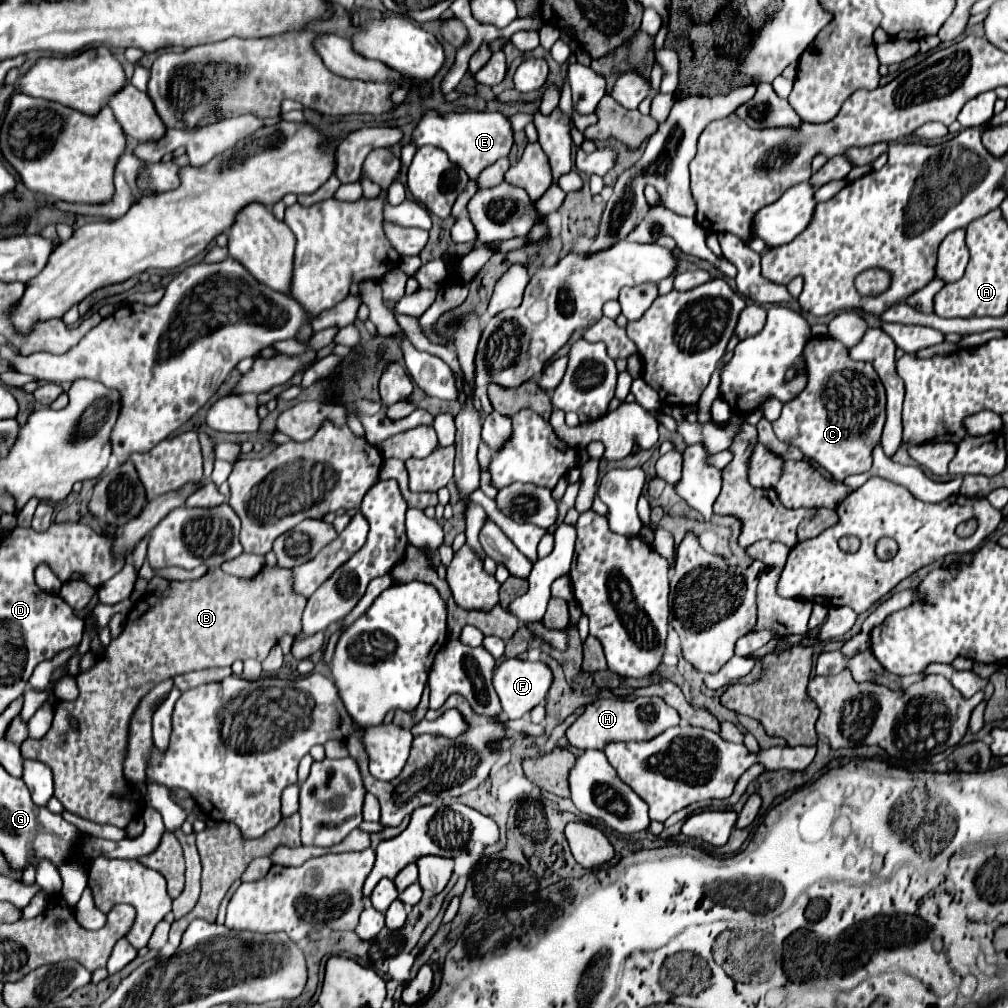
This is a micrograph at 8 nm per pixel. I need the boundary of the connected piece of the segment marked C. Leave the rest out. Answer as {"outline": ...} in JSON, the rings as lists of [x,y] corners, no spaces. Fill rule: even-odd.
{"outline":[[[813,336],[803,350],[807,386],[789,402],[783,404],[781,416],[771,422],[775,436],[781,442],[797,446],[805,458],[815,460],[835,480],[845,480],[851,474],[861,474],[871,468],[873,448],[881,440],[885,424],[885,388],[869,362],[855,362],[849,356],[849,348],[831,336]]]}

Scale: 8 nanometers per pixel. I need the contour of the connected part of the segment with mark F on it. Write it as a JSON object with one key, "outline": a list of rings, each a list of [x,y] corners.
{"outline":[[[505,658],[493,674],[493,686],[495,692],[501,700],[503,712],[509,720],[517,720],[523,718],[525,714],[529,714],[529,710],[533,706],[537,706],[539,702],[543,702],[549,686],[553,682],[553,674],[549,670],[547,664],[543,662],[529,662],[529,660],[521,660],[521,658]]]}

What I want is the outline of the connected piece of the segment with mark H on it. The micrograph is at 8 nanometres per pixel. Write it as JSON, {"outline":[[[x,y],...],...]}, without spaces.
{"outline":[[[657,696],[621,700],[621,698],[597,698],[593,704],[585,706],[583,714],[567,728],[565,736],[569,744],[577,750],[603,750],[605,742],[629,742],[629,740],[649,740],[679,724],[679,714]]]}

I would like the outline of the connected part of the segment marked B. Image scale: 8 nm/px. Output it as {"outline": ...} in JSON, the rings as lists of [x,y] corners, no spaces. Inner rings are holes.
{"outline":[[[241,554],[225,562],[221,568],[209,568],[205,578],[193,582],[171,582],[169,592],[163,598],[145,594],[137,606],[129,612],[121,636],[113,638],[107,646],[107,654],[99,662],[77,676],[79,696],[73,702],[59,701],[54,708],[54,717],[49,732],[39,740],[25,740],[21,744],[21,754],[37,758],[51,766],[55,782],[55,798],[65,810],[87,818],[97,824],[111,824],[125,828],[135,816],[141,814],[143,806],[123,800],[121,794],[129,788],[121,770],[121,754],[125,754],[129,718],[135,712],[139,700],[161,680],[175,678],[177,674],[203,670],[209,666],[231,666],[235,660],[265,660],[269,650],[277,644],[283,634],[297,636],[301,632],[301,610],[305,608],[305,598],[291,590],[291,570],[281,566],[265,566],[265,556]],[[69,717],[75,717],[79,728],[73,730]]]}

